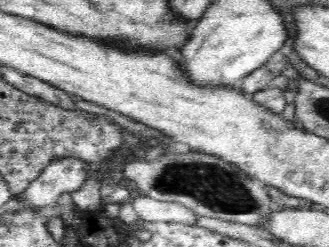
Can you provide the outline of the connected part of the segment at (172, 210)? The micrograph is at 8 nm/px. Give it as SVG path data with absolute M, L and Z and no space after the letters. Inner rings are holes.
M146 195L137 196L131 204L144 222L182 222L192 225L200 216L179 203L158 201Z

